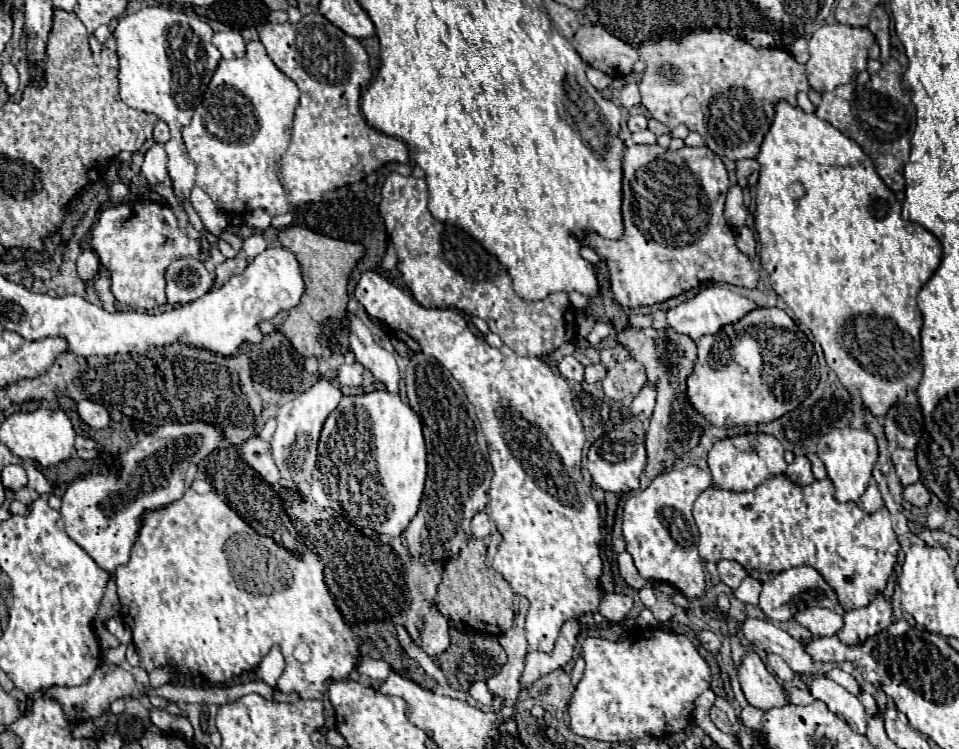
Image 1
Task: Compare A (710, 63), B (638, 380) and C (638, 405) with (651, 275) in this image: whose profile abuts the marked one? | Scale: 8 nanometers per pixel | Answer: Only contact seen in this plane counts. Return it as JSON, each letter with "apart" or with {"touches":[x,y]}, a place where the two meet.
{"A":{"touches":[713,151]},"B":"apart","C":"apart"}

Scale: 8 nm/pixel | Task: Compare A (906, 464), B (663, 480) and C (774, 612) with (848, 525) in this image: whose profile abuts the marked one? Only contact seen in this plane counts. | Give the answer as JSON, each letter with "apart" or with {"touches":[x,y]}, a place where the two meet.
{"A":"apart","B":{"touches":[696,524]},"C":{"touches":[819,574]}}

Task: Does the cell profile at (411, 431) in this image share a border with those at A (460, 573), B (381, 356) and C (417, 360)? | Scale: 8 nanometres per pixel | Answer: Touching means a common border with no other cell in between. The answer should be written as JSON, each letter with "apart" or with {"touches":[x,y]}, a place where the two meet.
{"A":"apart","B":{"touches":[390,392]},"C":{"touches":[426,464]}}

